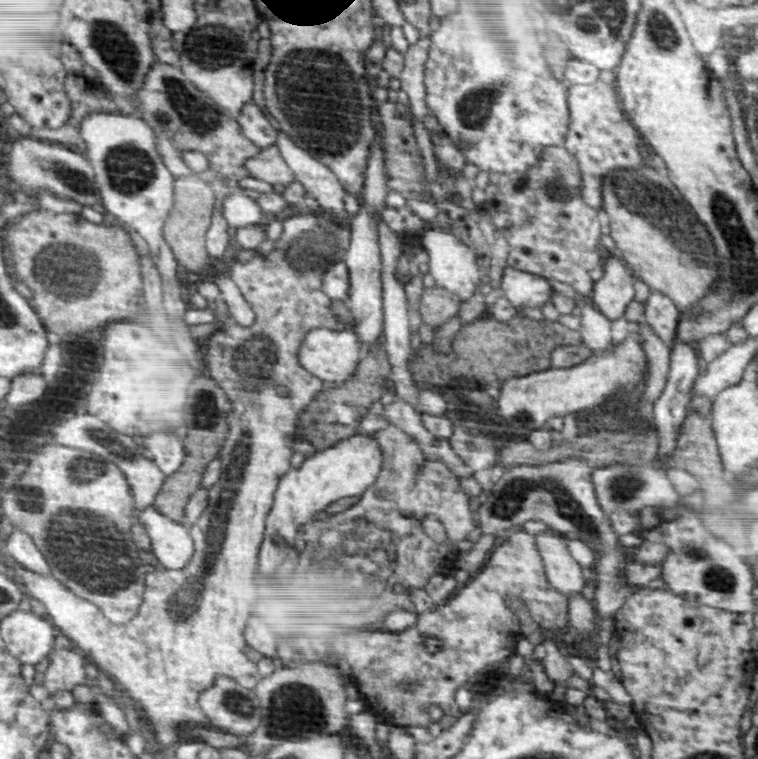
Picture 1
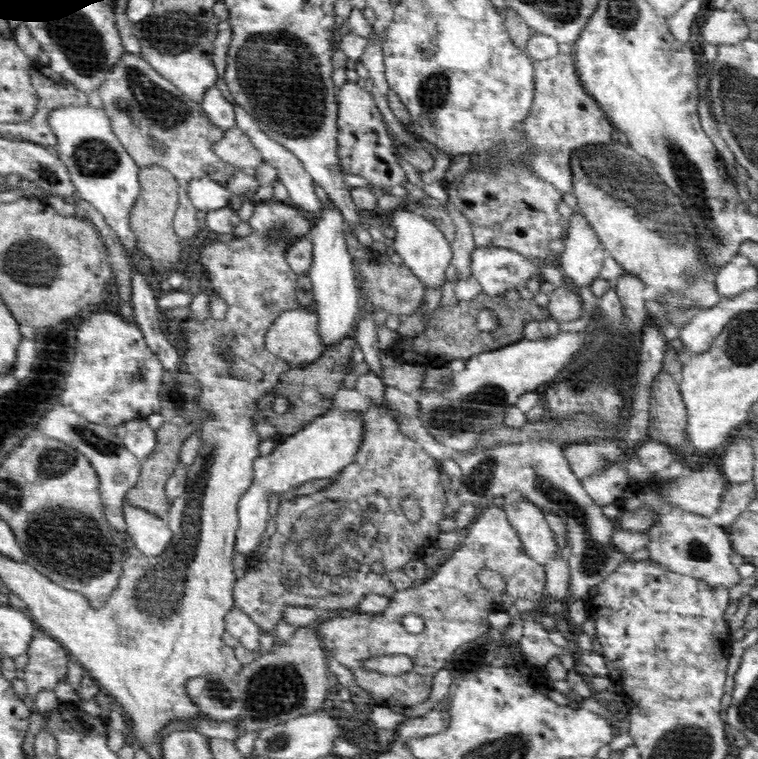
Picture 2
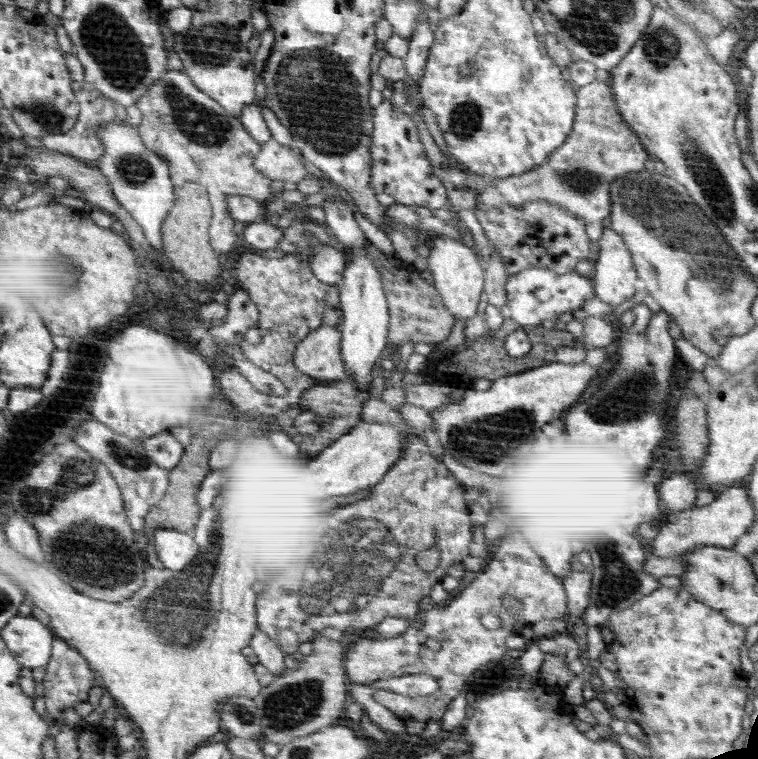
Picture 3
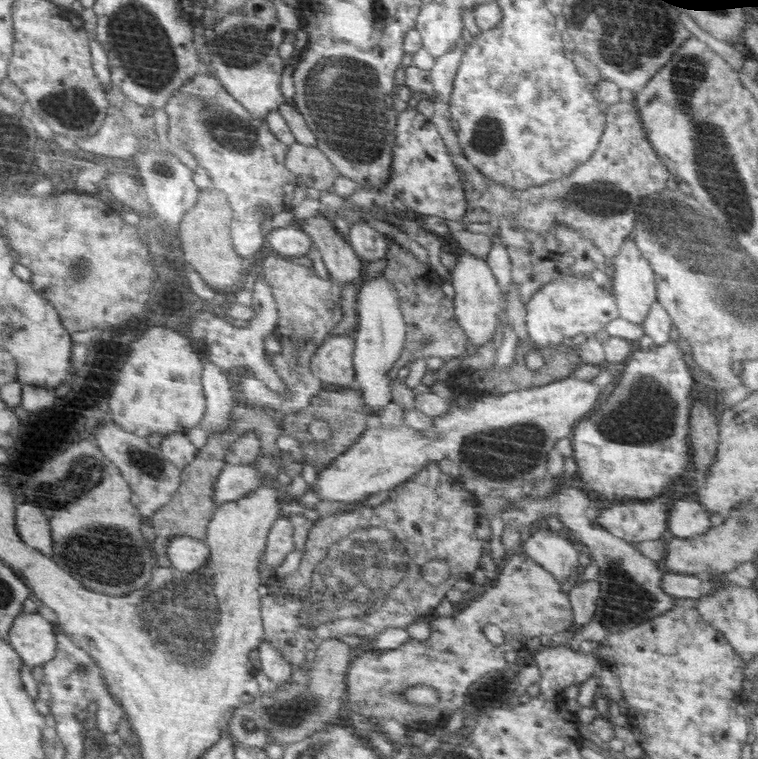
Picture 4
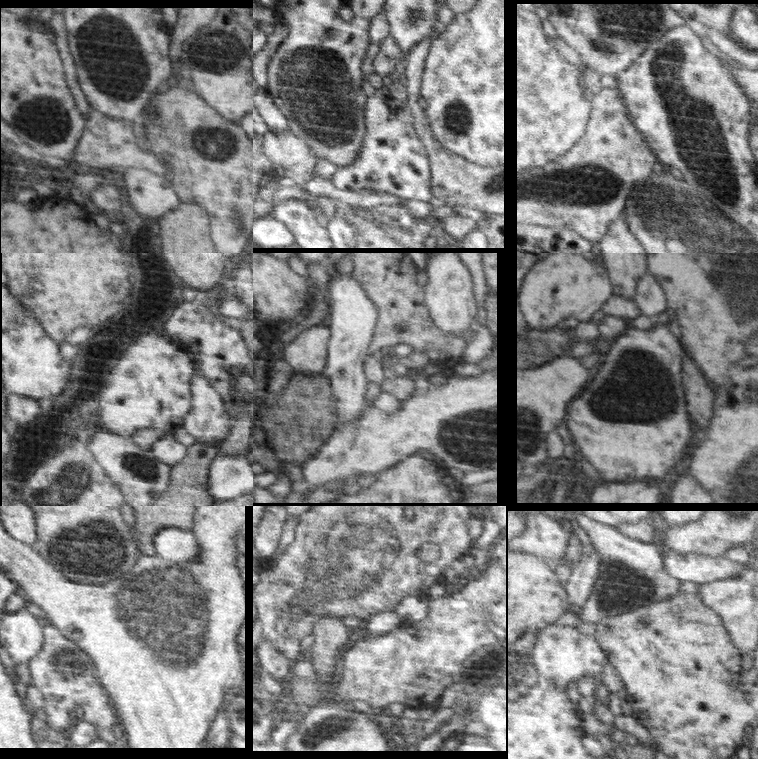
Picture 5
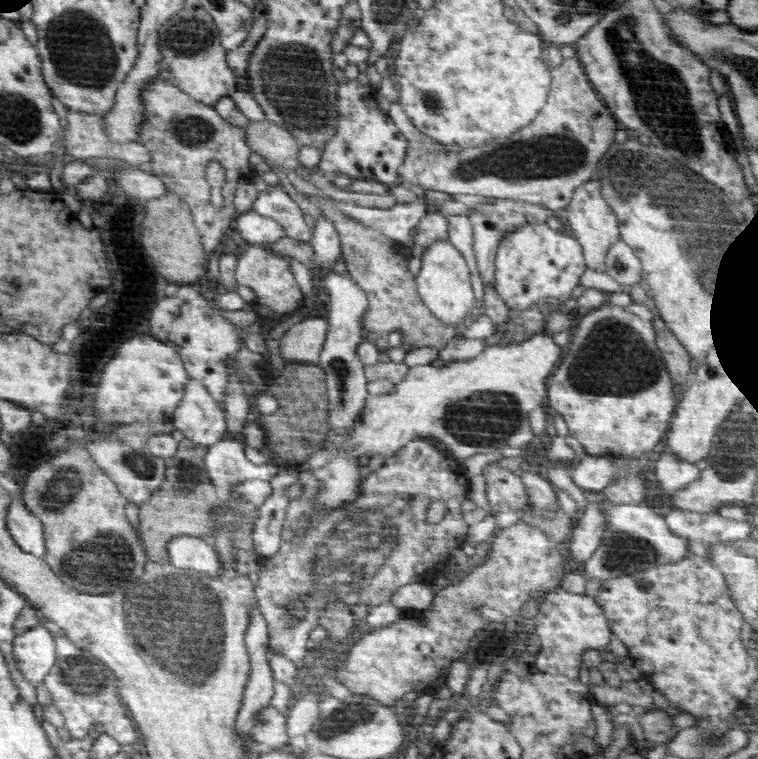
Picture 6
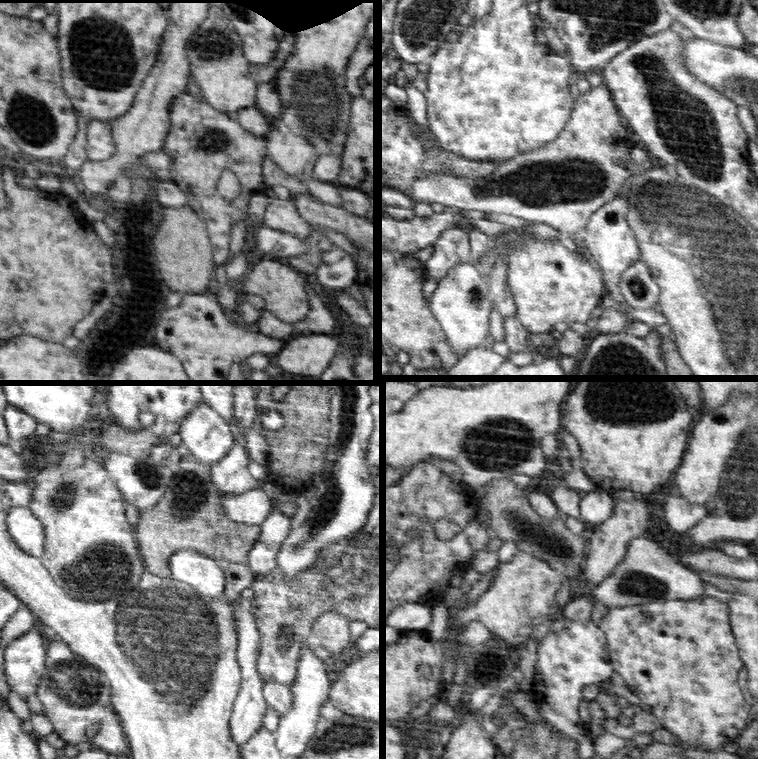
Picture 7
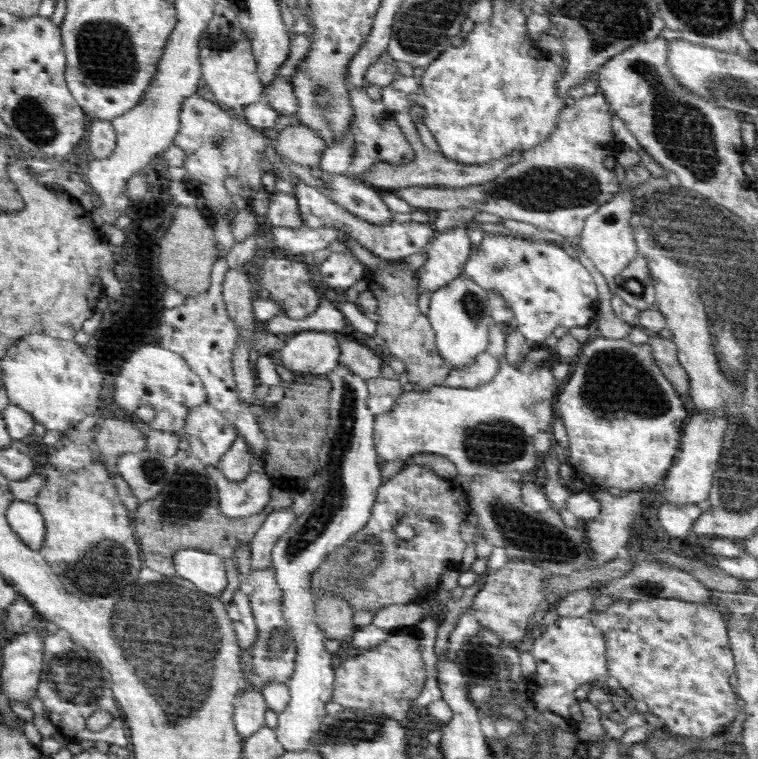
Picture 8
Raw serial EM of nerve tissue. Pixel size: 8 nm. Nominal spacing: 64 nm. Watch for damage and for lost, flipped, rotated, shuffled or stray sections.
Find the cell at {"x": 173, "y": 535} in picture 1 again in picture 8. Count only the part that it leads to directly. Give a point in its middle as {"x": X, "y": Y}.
{"x": 207, "y": 570}

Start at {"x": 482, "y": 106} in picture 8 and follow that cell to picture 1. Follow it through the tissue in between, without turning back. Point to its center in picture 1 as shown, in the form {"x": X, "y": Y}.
{"x": 485, "y": 78}

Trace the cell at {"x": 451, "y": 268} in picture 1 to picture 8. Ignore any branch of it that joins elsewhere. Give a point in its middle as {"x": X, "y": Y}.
{"x": 460, "y": 313}

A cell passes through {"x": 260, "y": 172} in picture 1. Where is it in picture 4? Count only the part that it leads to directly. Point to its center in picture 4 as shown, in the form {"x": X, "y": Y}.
{"x": 316, "y": 170}

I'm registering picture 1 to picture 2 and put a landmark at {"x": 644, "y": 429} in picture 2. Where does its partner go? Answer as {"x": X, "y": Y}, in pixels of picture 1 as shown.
{"x": 671, "y": 458}

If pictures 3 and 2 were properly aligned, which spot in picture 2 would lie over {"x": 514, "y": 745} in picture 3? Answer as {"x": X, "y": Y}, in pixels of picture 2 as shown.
{"x": 496, "y": 721}

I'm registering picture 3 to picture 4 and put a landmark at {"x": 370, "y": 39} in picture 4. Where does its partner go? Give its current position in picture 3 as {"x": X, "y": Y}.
{"x": 341, "y": 31}

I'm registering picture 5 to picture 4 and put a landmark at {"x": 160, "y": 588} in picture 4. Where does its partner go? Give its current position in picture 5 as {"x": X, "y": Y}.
{"x": 144, "y": 576}

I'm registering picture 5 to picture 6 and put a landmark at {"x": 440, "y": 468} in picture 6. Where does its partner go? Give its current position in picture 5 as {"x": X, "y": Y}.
{"x": 435, "y": 485}

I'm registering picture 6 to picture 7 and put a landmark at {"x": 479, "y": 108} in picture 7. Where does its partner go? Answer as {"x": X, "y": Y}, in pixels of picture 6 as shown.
{"x": 452, "y": 91}

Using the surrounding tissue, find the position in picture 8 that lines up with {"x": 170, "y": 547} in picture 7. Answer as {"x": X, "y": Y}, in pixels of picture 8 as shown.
{"x": 171, "y": 541}

